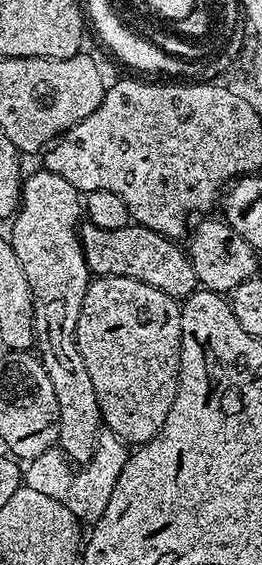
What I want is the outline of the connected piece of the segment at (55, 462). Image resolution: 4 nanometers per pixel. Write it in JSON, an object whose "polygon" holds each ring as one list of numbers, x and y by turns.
{"polygon":[[103,430,97,437,97,447,93,450,91,461,75,469,64,453,53,447,26,463,23,470,23,484,63,504,65,508,70,509,79,522,92,524,103,516,103,511,111,500,115,482,119,478,119,472,125,467,128,455,128,445,113,433]]}

